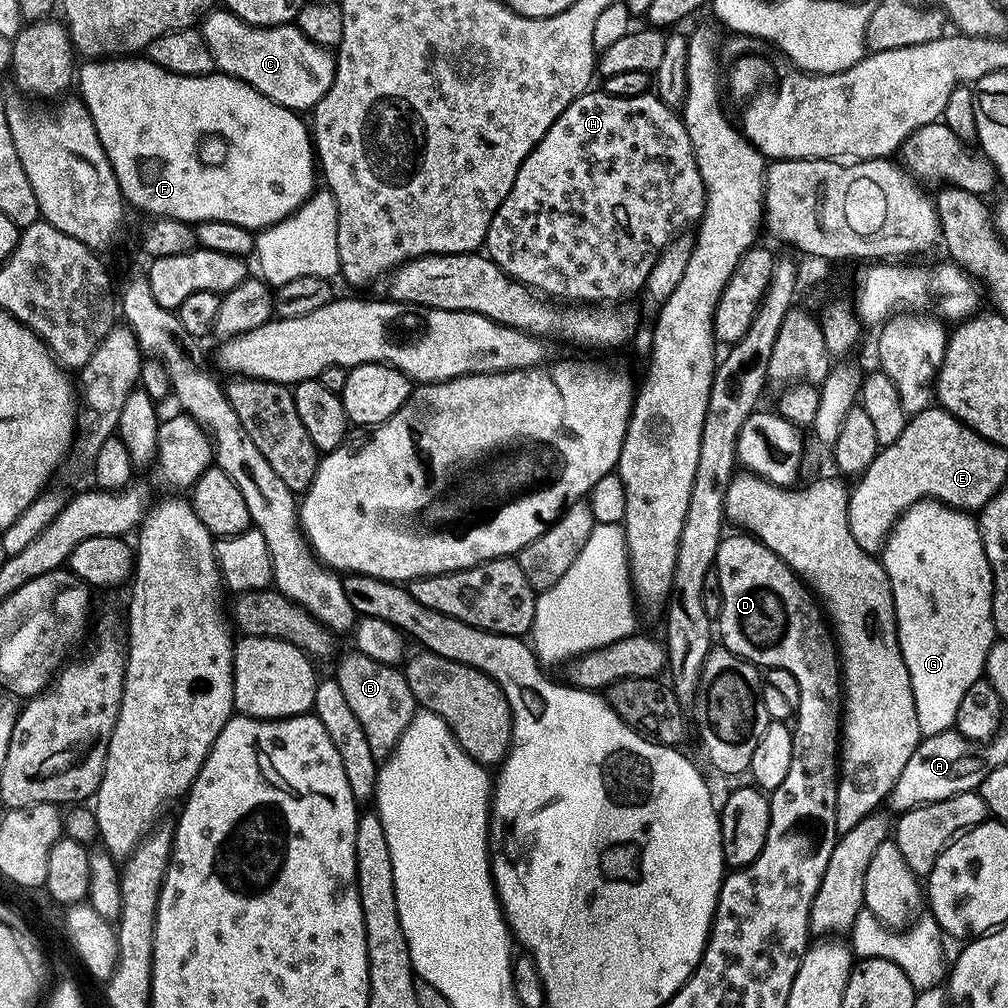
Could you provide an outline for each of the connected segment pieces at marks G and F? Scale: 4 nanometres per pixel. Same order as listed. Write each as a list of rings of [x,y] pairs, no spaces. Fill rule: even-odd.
[[[919,500],[914,506],[910,506],[900,515],[900,521],[892,528],[882,549],[882,563],[888,581],[892,587],[892,597],[896,607],[896,618],[894,626],[898,630],[902,658],[906,662],[906,670],[910,674],[910,686],[914,690],[914,706],[918,710],[918,726],[921,737],[933,736],[949,731],[955,725],[958,705],[966,690],[974,686],[974,682],[984,676],[984,663],[988,657],[989,650],[994,643],[994,629],[992,626],[992,571],[990,562],[986,558],[986,550],[982,546],[982,534],[980,525],[975,515],[962,512],[958,508],[951,508],[948,504],[940,504],[936,500]]]
[[[101,58],[89,59],[81,68],[79,65],[78,88],[79,84],[79,99],[84,101],[88,113],[92,116],[94,130],[98,130],[98,138],[106,150],[106,158],[118,178],[118,186],[125,201],[131,207],[133,204],[134,207],[149,212],[146,213],[149,217],[168,217],[185,221],[192,226],[205,220],[217,220],[249,230],[261,230],[299,210],[317,187],[318,161],[314,155],[314,141],[310,135],[309,125],[305,121],[303,124],[300,121],[303,119],[293,109],[275,104],[270,98],[266,98],[261,92],[239,80],[237,76],[226,76],[219,70],[209,72],[206,76],[187,76],[174,74],[147,58]]]

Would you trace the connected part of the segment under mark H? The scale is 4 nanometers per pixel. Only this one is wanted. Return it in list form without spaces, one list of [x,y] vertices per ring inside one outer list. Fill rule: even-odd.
[[[589,90],[582,93],[560,117],[546,130],[546,134],[534,146],[534,150],[522,162],[518,170],[518,178],[514,178],[514,186],[510,186],[510,194],[498,206],[494,218],[490,222],[488,237],[484,239],[483,247],[486,254],[503,270],[506,275],[525,284],[533,292],[551,298],[556,302],[571,302],[576,306],[612,306],[624,302],[627,296],[641,291],[656,259],[661,252],[681,235],[687,224],[695,225],[698,214],[704,210],[704,183],[702,174],[698,174],[698,162],[694,154],[694,146],[690,146],[690,134],[686,134],[681,113],[663,104],[659,96],[645,94],[638,98],[614,98],[607,96],[602,90]]]

